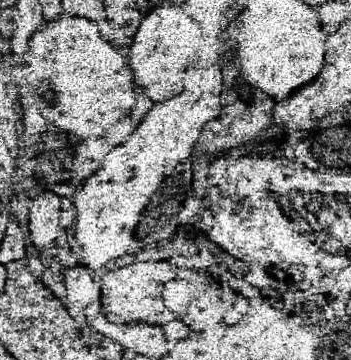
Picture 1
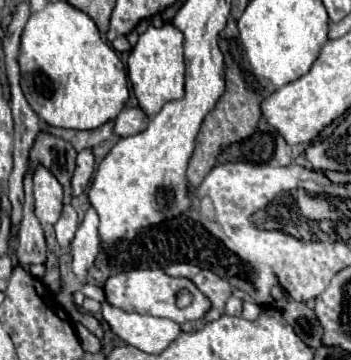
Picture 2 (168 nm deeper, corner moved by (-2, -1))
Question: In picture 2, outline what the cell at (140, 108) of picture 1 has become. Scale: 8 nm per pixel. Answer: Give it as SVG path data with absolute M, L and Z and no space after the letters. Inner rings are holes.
M128 108L128 110L122 110L116 120L114 120L114 132L120 136L120 138L126 138L126 136L134 136L134 134L140 134L144 128L146 128L146 114L140 110L140 108Z

